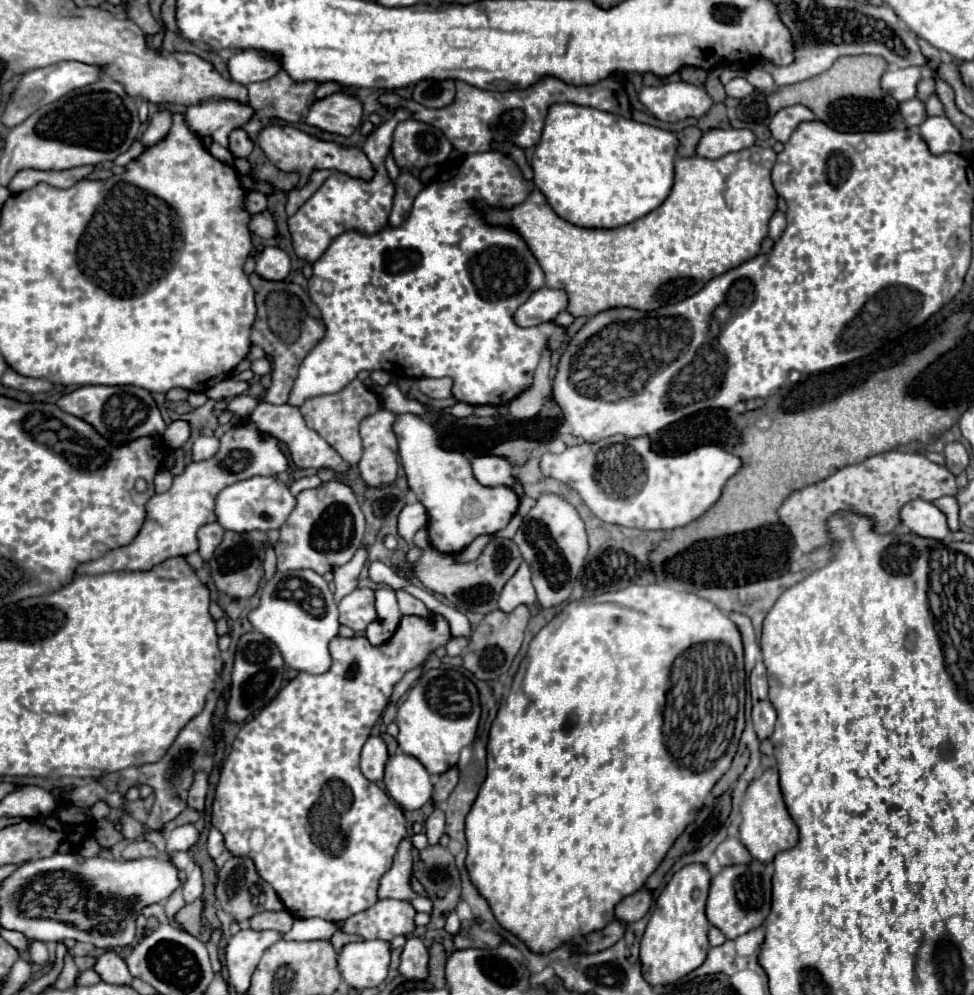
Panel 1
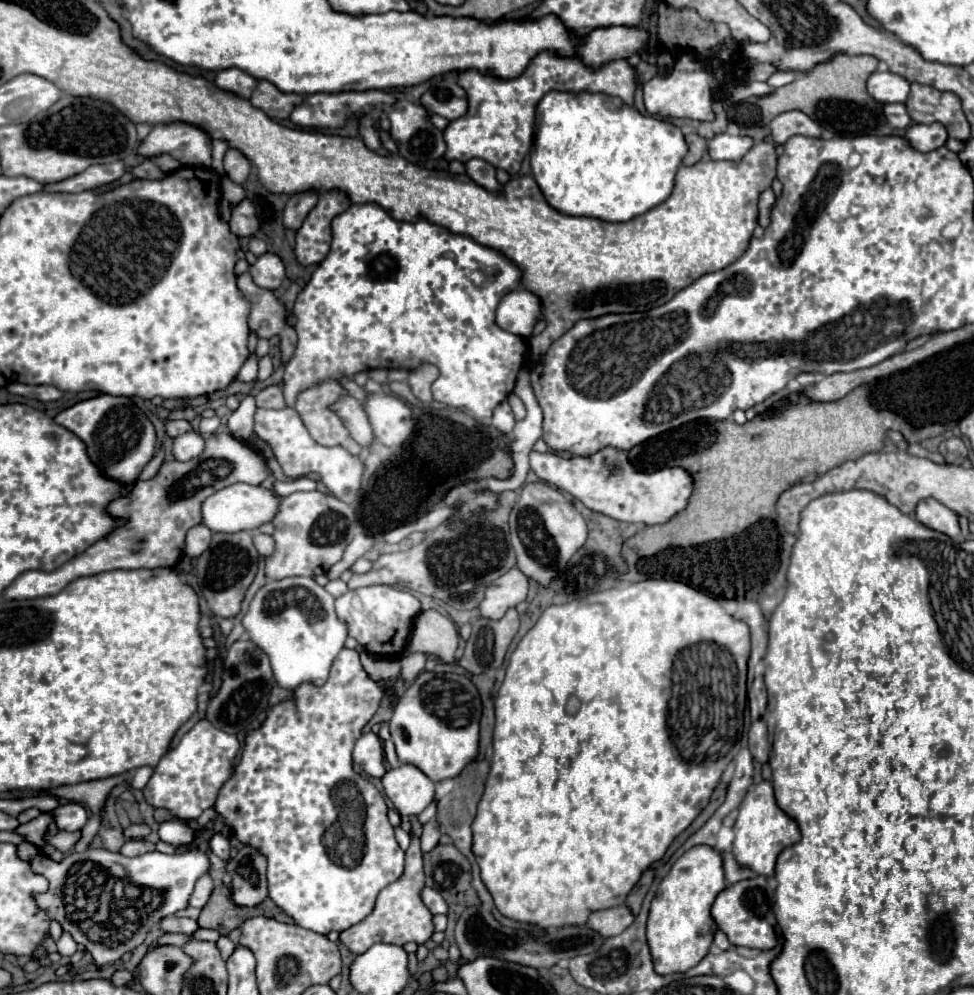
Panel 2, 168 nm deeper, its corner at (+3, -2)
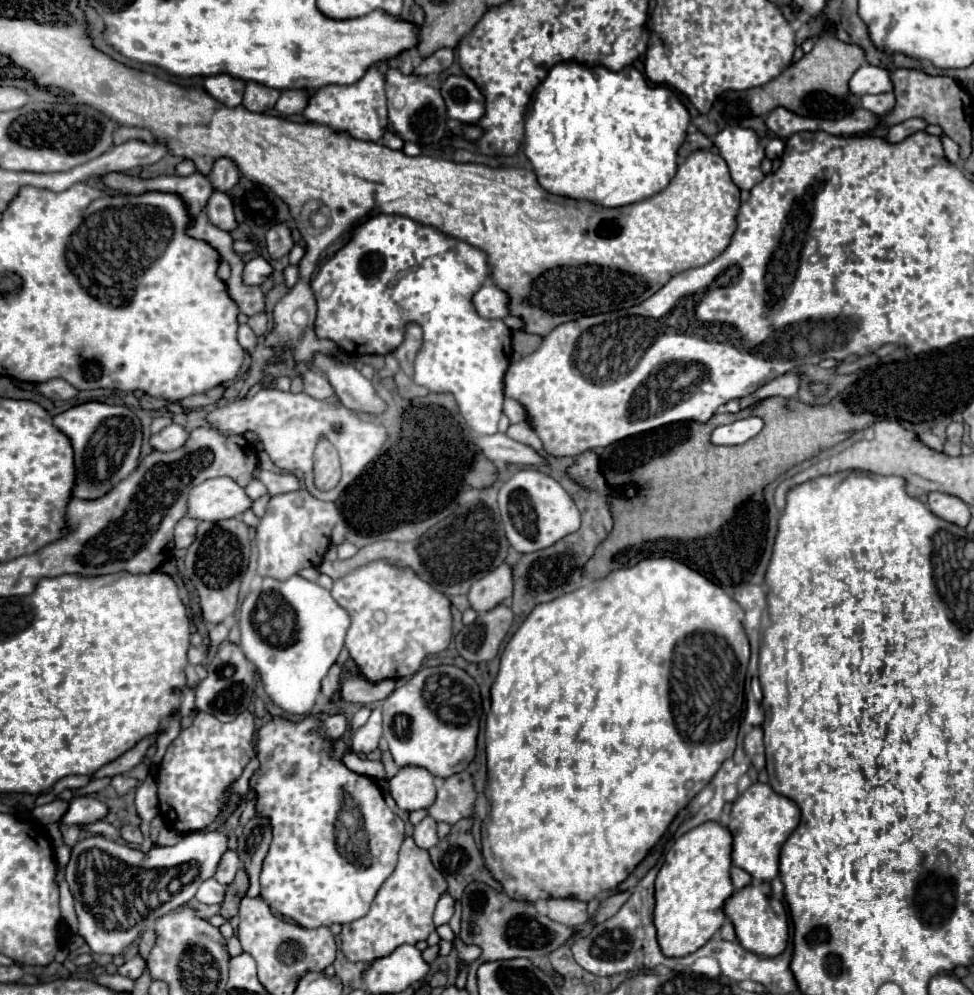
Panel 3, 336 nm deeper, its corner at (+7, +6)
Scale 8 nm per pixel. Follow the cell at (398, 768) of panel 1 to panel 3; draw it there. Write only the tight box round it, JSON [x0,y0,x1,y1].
[390,767,436,811]

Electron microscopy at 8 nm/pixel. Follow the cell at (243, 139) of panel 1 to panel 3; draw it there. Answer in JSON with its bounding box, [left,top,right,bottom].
[208,159,240,193]

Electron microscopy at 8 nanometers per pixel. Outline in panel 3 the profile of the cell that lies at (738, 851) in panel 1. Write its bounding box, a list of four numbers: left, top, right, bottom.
[730,867,752,889]

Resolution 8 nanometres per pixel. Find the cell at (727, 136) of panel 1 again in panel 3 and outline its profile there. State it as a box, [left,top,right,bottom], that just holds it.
[714,127,764,189]

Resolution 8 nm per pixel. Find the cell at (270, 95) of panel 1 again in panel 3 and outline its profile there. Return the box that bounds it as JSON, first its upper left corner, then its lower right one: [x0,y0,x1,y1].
[242,81,280,113]

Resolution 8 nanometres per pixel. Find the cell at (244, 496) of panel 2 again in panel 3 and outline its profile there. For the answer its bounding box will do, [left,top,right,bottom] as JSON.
[188,477,252,521]

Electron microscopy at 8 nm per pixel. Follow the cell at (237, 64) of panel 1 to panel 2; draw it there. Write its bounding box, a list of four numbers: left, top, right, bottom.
[216,67,258,99]

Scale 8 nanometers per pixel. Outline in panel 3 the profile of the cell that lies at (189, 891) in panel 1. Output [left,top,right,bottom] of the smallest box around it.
[196,879,226,905]

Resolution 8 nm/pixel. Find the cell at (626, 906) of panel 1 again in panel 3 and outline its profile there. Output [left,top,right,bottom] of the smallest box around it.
[546,897,588,927]

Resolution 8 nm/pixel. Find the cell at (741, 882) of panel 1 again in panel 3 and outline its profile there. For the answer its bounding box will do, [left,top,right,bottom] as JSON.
[726,883,788,957]

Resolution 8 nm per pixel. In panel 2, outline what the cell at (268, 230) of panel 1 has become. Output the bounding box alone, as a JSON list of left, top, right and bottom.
[230,199,260,237]

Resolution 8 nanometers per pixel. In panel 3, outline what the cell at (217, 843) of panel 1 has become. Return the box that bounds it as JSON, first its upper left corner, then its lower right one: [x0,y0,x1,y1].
[214,851,240,885]

